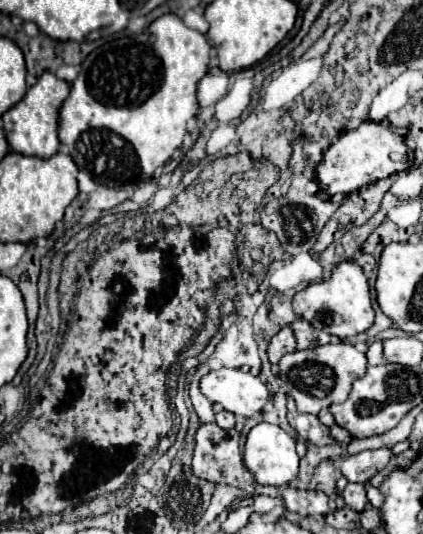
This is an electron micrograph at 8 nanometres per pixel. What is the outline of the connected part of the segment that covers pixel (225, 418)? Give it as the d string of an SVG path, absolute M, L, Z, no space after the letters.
M217 409L215 413L215 423L221 427L221 429L231 429L235 425L235 415L231 411L225 411L225 409Z

